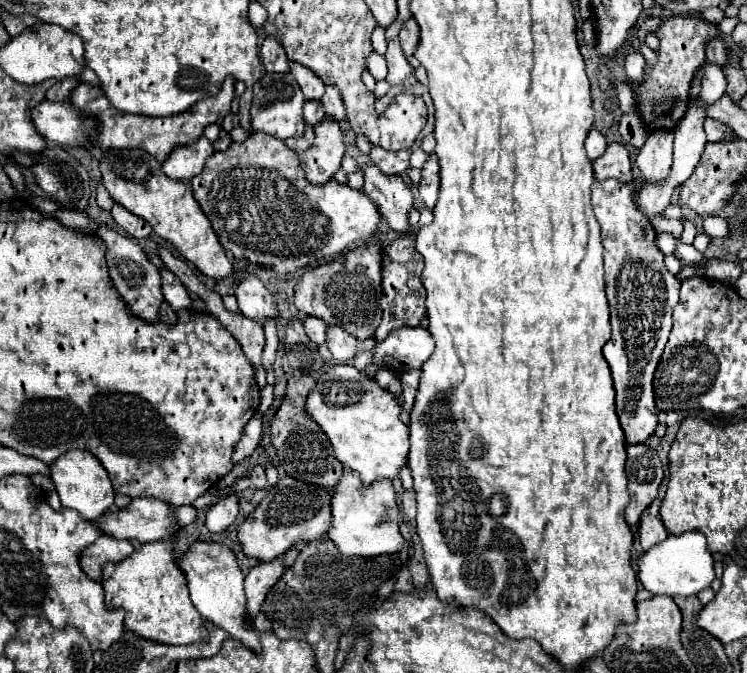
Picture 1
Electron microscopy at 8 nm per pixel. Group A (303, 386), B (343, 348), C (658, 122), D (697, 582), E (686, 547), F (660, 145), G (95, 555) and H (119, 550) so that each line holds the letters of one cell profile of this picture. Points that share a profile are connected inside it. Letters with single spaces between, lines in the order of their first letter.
A
B
C
D E
F
G H

